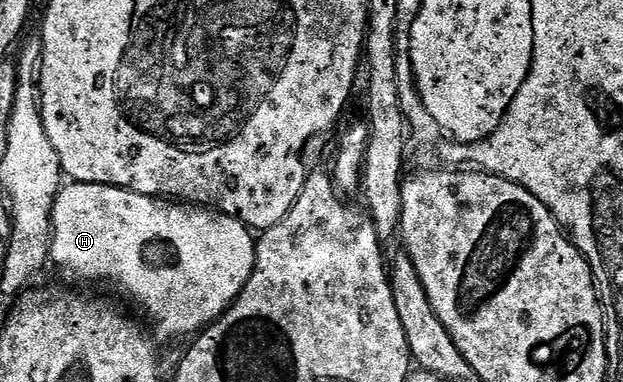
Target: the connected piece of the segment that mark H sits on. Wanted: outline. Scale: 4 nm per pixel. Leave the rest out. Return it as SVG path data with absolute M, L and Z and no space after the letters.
M68 182L61 187L58 198L52 207L50 260L53 265L56 263L64 271L66 279L73 280L76 284L109 284L110 287L117 288L126 299L133 300L156 323L156 332L162 339L176 340L179 336L192 338L197 334L203 333L204 329L209 324L213 324L238 298L238 294L246 286L246 282L254 270L256 240L254 239L253 229L243 224L238 218L226 215L225 212L217 212L213 209L187 202L177 202L172 198L143 196L137 192L132 192L129 188L116 188L113 184L77 184Z

